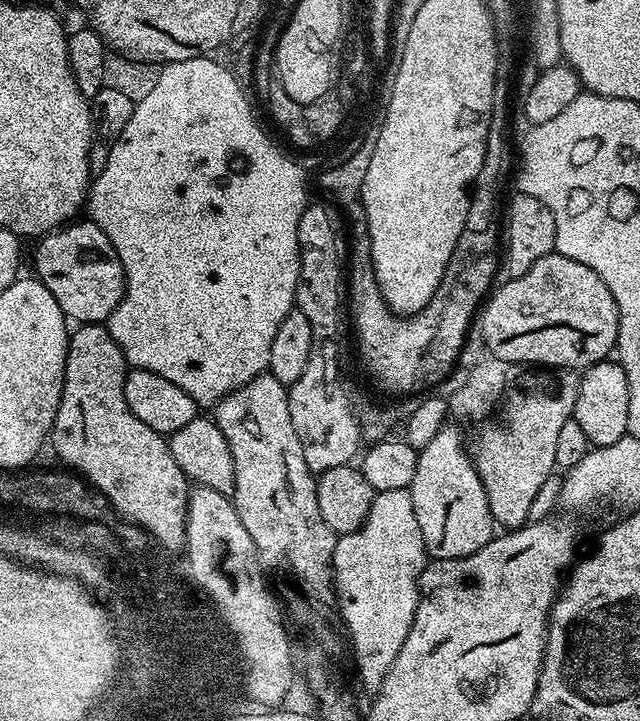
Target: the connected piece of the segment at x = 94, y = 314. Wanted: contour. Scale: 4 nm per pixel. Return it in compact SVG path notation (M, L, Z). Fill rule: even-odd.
M80 218L39 237L37 244L40 245L36 248L35 279L40 280L46 290L50 290L50 294L54 294L65 317L77 325L104 324L124 297L124 267L110 238L106 238L106 234L91 218Z

